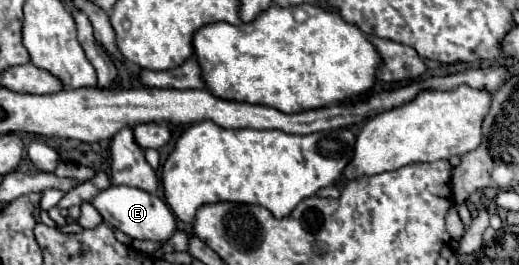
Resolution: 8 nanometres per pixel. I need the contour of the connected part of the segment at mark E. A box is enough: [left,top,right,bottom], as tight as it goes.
[90,185,176,243]

